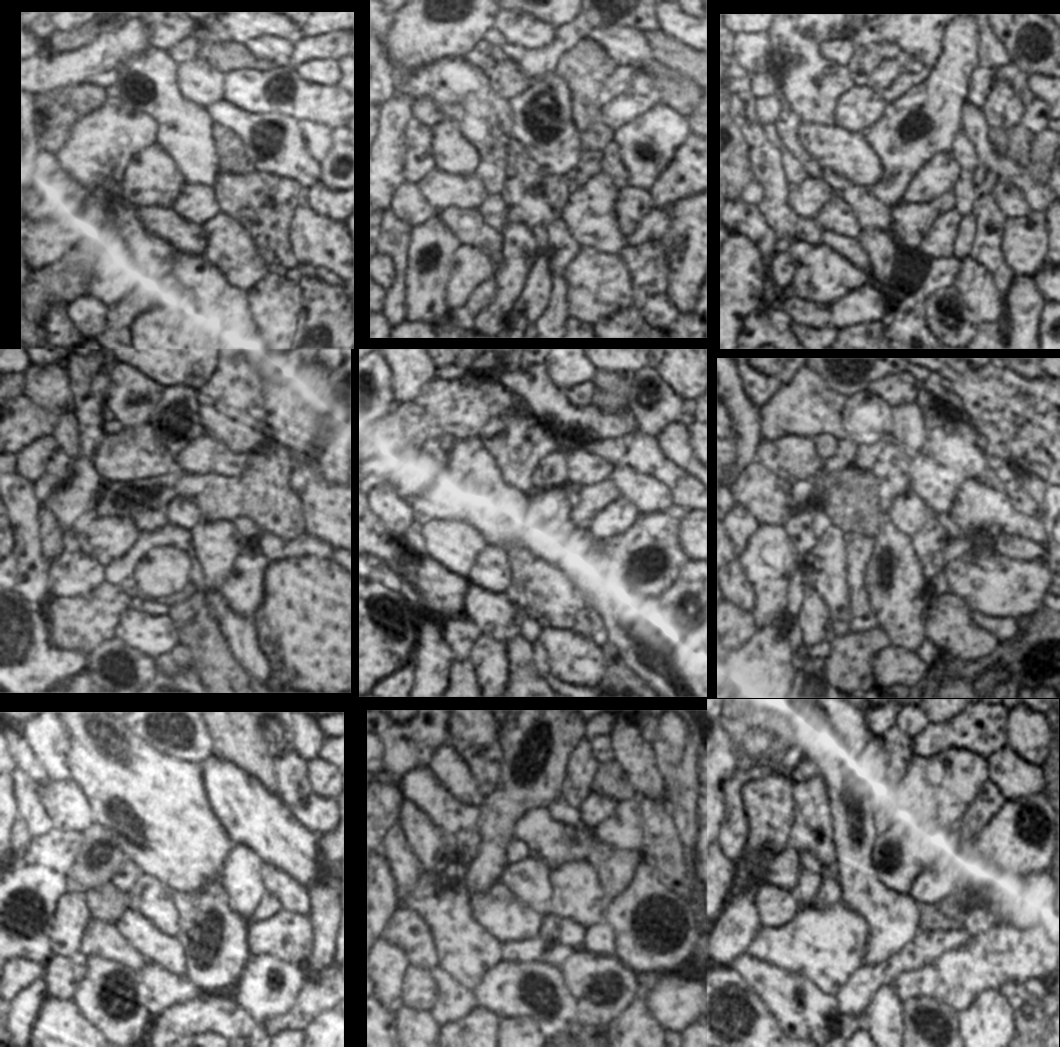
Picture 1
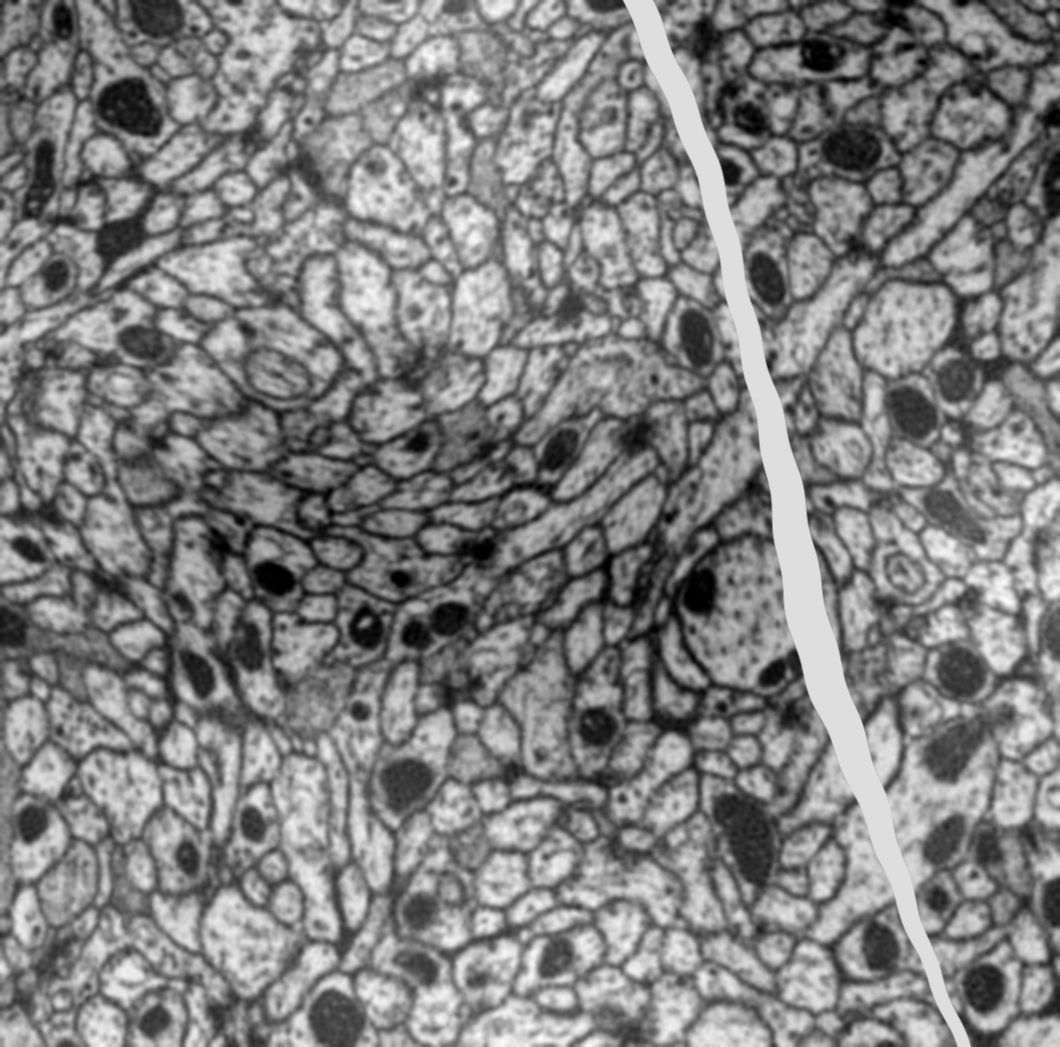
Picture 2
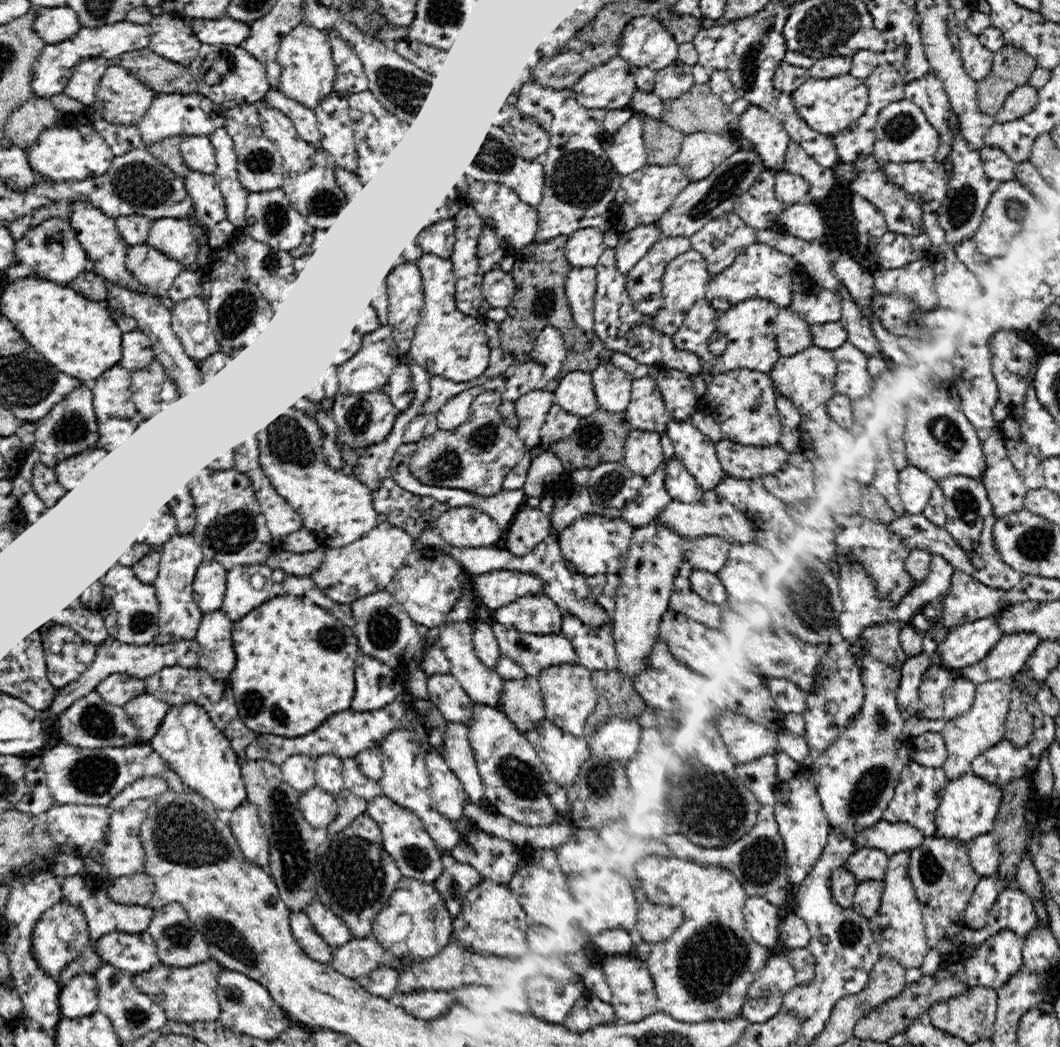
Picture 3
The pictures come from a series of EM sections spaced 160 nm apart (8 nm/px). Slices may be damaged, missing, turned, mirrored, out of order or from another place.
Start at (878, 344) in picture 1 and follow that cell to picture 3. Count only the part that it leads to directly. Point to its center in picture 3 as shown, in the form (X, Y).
(853, 380)

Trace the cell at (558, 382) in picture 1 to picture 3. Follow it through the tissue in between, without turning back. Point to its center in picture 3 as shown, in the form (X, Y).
(575, 392)

